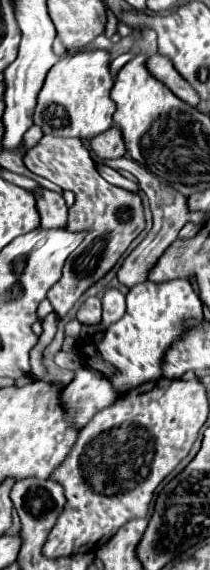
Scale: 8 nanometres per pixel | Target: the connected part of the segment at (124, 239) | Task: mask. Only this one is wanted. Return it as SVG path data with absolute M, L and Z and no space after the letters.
M43 136L39 144L25 154L23 164L33 174L47 178L75 194L75 206L69 212L67 230L85 232L85 238L71 252L71 258L67 258L61 280L47 292L47 298L53 304L57 316L65 318L65 314L87 292L87 288L99 282L127 252L131 242L145 230L143 204L139 194L111 186L99 176L93 158L87 154L87 148L79 138Z

